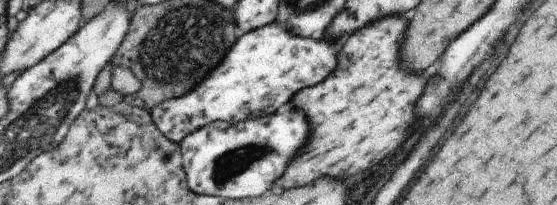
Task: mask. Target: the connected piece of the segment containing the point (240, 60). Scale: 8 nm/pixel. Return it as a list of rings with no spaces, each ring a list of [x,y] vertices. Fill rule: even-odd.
[[[274,22],[265,25],[241,36],[235,45],[229,49],[223,63],[211,73],[211,77],[207,77],[207,81],[197,85],[197,89],[189,91],[187,95],[181,95],[181,97],[172,98],[161,103],[161,105],[157,105],[155,109],[151,110],[150,115],[159,130],[170,141],[181,144],[187,135],[191,135],[197,129],[211,123],[225,121],[226,123],[237,124],[241,121],[249,121],[249,119],[267,115],[267,113],[274,113],[287,105],[289,99],[293,99],[303,89],[309,89],[323,83],[327,77],[331,77],[331,73],[335,73],[335,69],[337,69],[335,63],[337,63],[337,57],[339,57],[339,51],[341,51],[343,44],[342,39],[331,41],[324,36],[317,39],[317,37],[297,35],[281,23]]]

